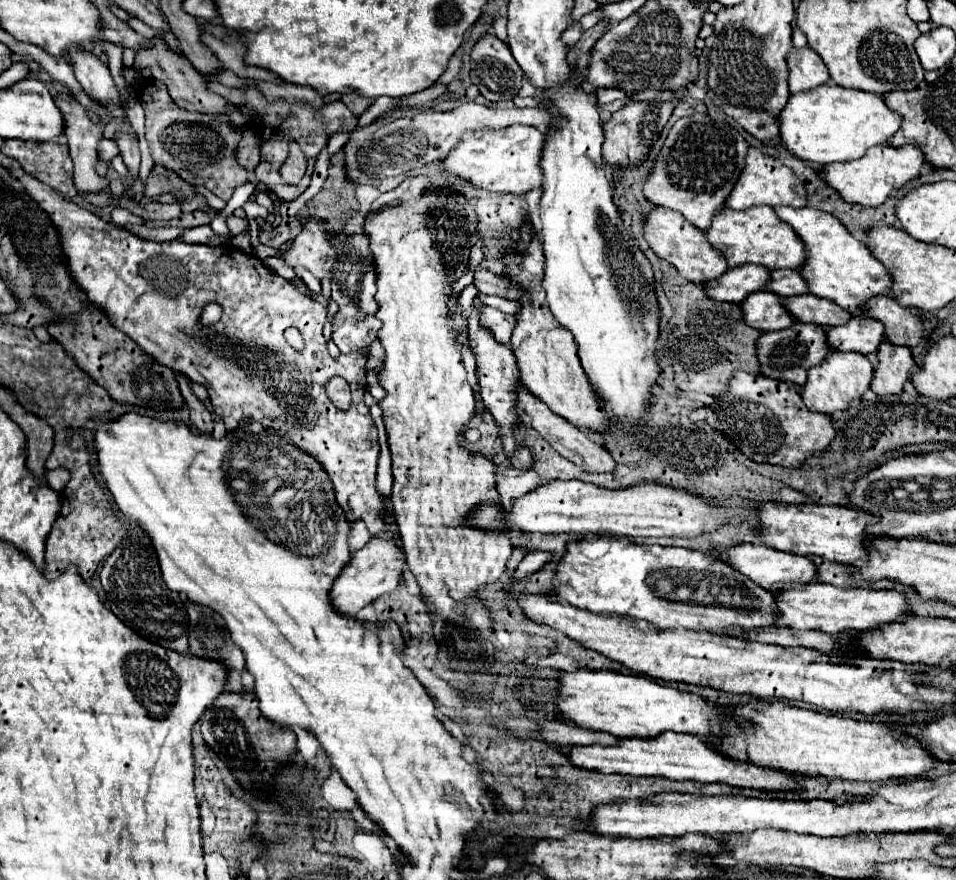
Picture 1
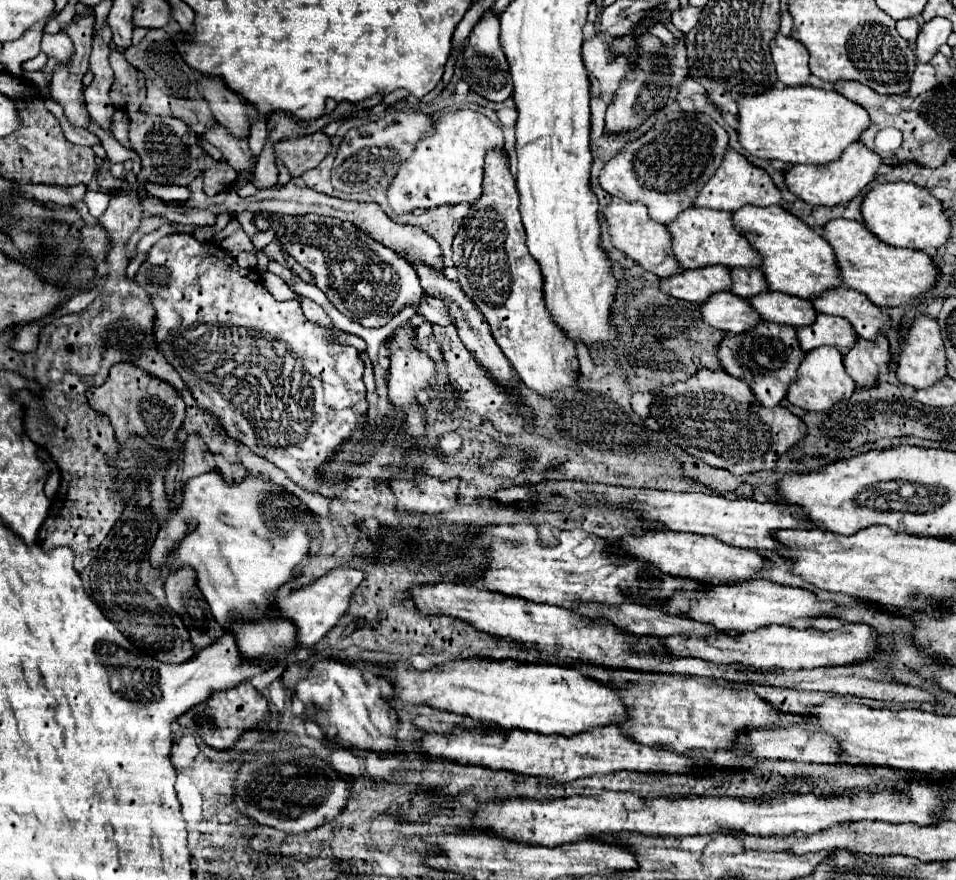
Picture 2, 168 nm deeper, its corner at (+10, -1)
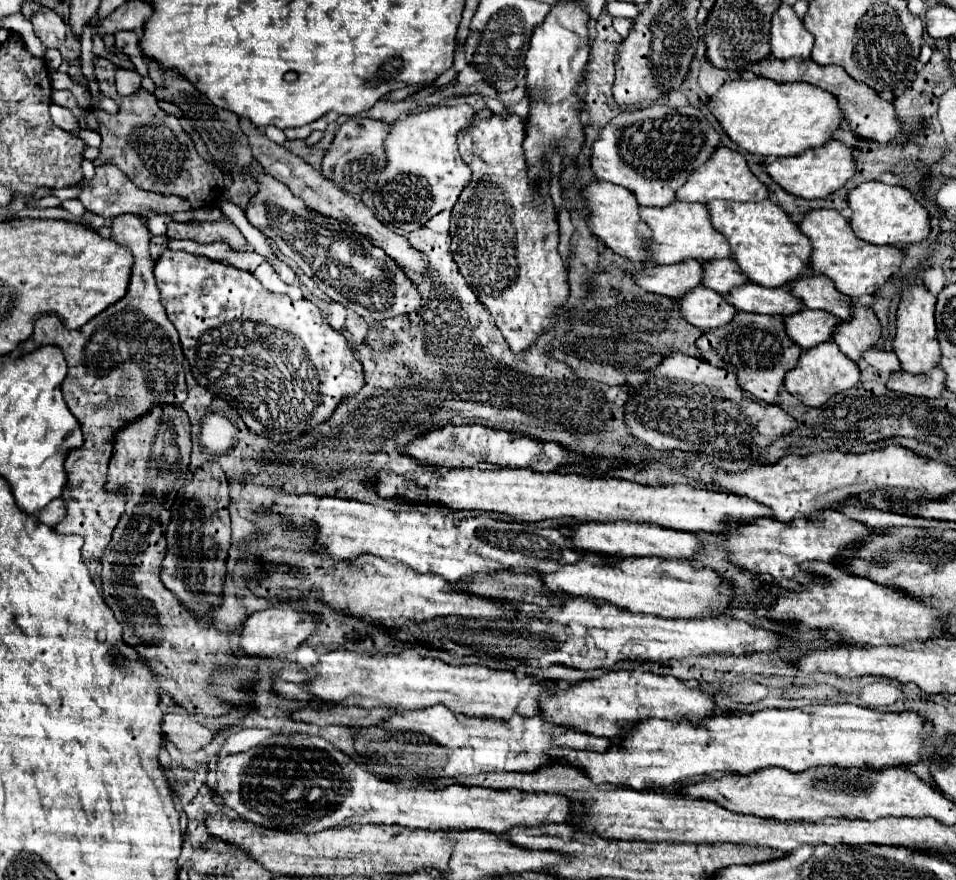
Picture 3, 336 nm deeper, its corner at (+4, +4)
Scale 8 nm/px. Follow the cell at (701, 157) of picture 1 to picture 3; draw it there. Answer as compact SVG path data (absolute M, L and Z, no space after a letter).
M649 105L635 111L621 111L613 117L599 133L593 143L591 169L599 181L609 181L629 189L639 205L647 207L665 207L675 201L675 191L685 183L687 175L701 167L719 143L719 135L707 117L695 107L667 107L667 105Z

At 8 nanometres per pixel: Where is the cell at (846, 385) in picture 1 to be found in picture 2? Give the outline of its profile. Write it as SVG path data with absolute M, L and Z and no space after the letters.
M821 346L805 354L805 360L797 370L797 380L791 384L787 392L787 400L803 410L829 410L839 400L849 398L853 390L855 382L843 368L843 354L833 346Z

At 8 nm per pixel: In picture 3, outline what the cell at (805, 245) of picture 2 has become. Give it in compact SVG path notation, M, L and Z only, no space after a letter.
M769 199L761 203L715 201L707 203L707 211L715 231L727 237L731 259L751 283L759 283L763 287L785 287L789 281L807 273L811 243L779 205Z

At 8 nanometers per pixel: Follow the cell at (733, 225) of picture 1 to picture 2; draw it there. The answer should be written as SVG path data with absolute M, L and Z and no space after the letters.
M689 208L669 224L673 236L673 256L685 268L707 268L723 264L727 268L761 268L761 254L735 228L733 214L709 208Z

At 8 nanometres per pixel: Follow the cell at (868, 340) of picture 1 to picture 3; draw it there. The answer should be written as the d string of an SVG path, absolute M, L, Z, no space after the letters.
M803 307L799 315L789 315L785 323L787 335L791 335L791 339L795 339L801 349L811 349L831 337L831 331L839 319L827 311L813 311Z

